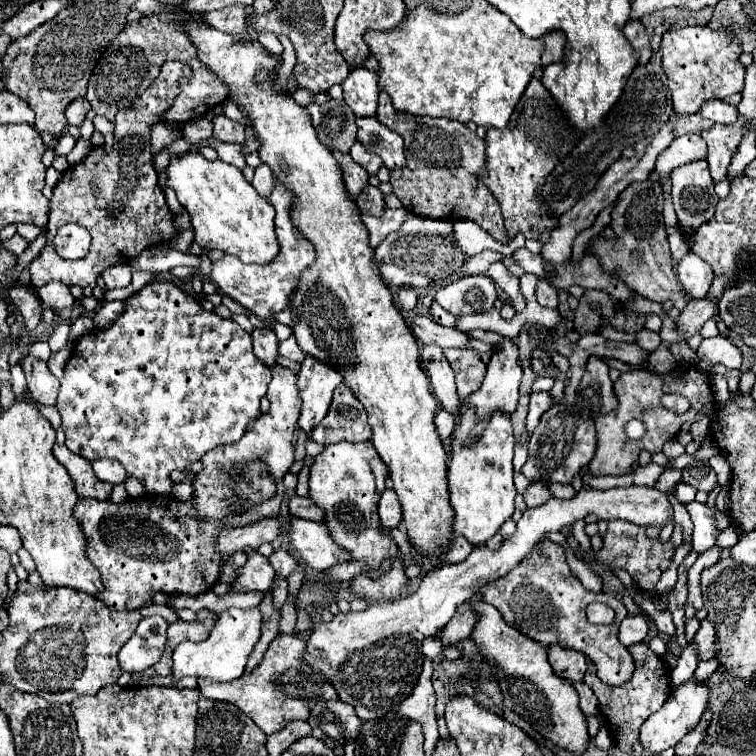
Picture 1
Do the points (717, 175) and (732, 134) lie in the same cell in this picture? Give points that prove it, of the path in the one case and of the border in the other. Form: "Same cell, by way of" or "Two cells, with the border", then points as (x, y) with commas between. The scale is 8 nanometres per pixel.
Same cell, by way of (715, 160), (726, 132)

